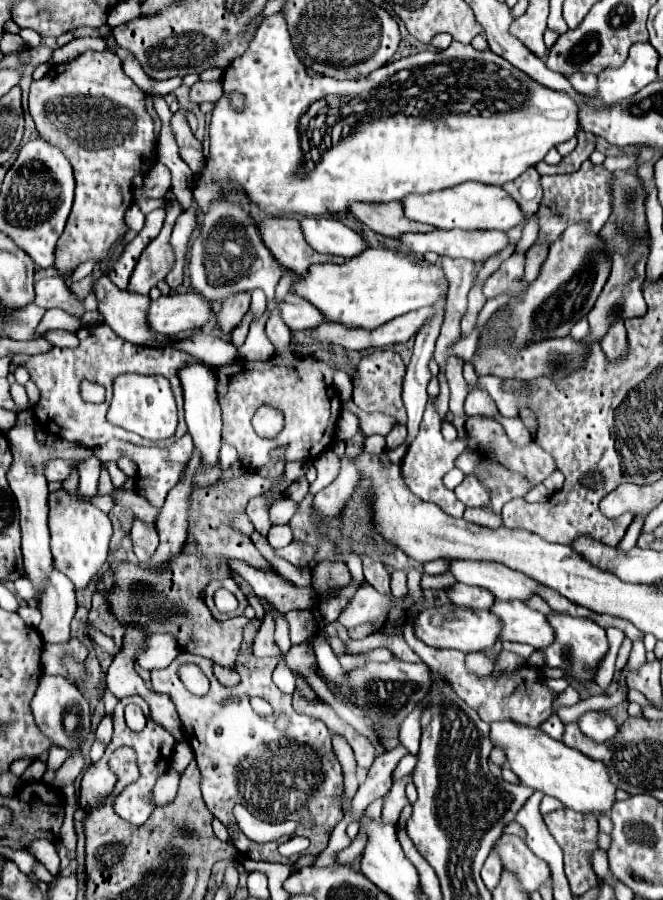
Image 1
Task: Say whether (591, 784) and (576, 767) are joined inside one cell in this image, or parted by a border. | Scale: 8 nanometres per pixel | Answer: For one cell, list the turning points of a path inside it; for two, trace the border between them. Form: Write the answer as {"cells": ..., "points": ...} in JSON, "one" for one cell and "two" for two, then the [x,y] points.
{"cells":"one","points":[[579,779]]}

